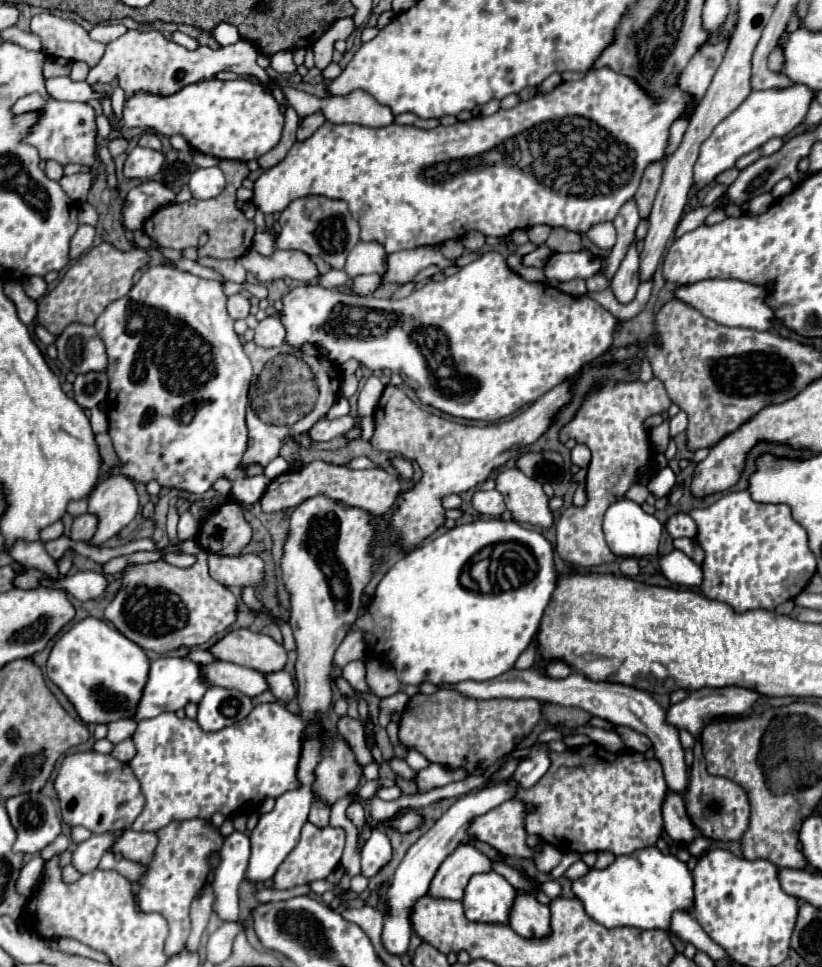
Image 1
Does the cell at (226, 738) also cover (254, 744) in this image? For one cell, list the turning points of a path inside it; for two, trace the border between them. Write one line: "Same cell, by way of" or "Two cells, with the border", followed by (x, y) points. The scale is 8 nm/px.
Same cell, by way of (240, 743)

